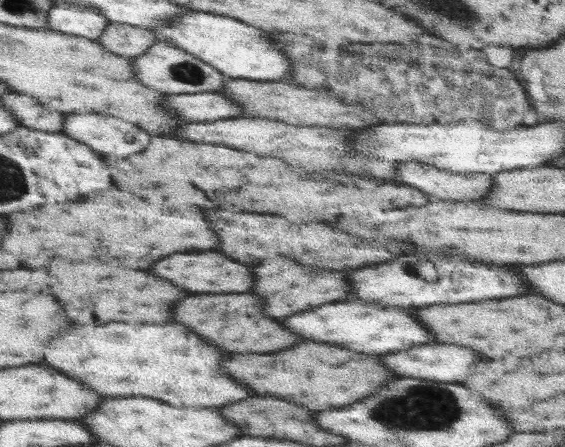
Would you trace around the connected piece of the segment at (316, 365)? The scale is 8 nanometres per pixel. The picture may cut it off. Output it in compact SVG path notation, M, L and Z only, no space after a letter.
M306 342L306 344L294 344L294 347L288 348L286 352L276 352L276 354L238 354L230 364L226 364L238 380L246 380L250 388L254 388L260 396L278 396L286 400L298 400L298 404L314 411L320 411L332 408L342 408L348 404L354 404L362 400L364 396L372 396L378 390L386 386L388 380L398 379L394 371L386 368L384 361L379 355L370 355L368 353L354 352L354 349L344 348L341 345L324 342Z

